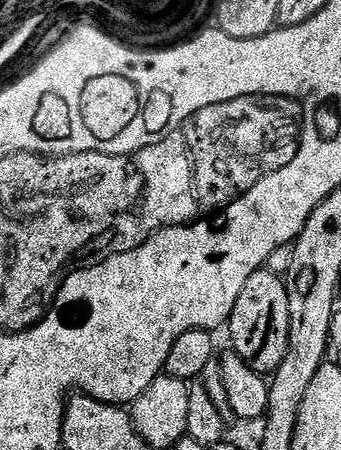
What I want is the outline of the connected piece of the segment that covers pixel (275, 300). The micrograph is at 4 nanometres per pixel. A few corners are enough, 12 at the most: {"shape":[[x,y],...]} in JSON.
{"shape":[[252,273],[230,314],[233,354],[273,376],[288,353],[288,289]]}

